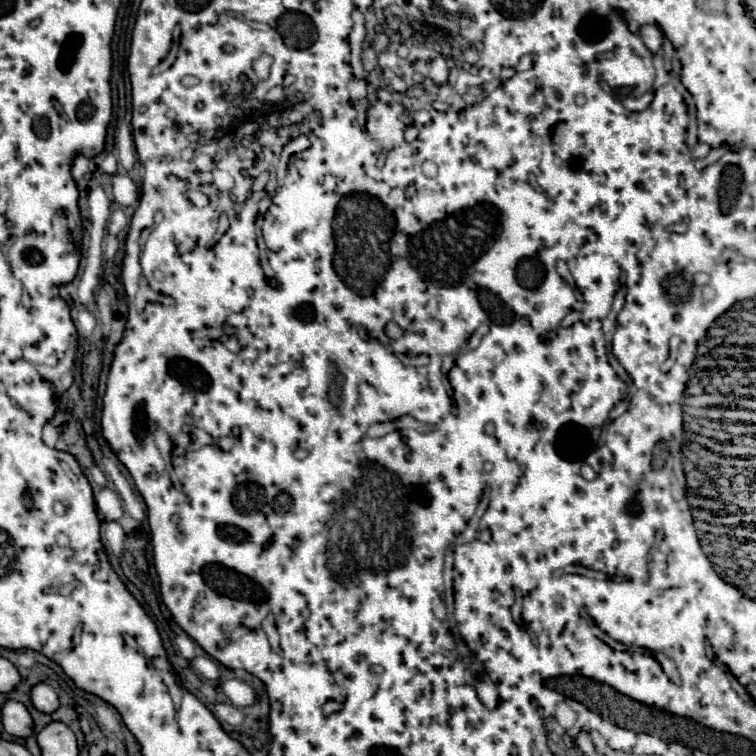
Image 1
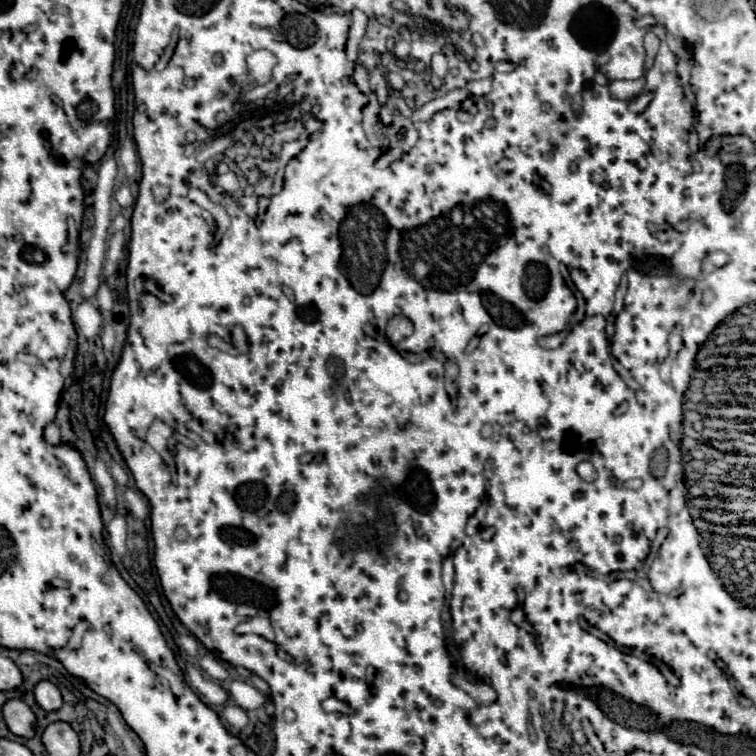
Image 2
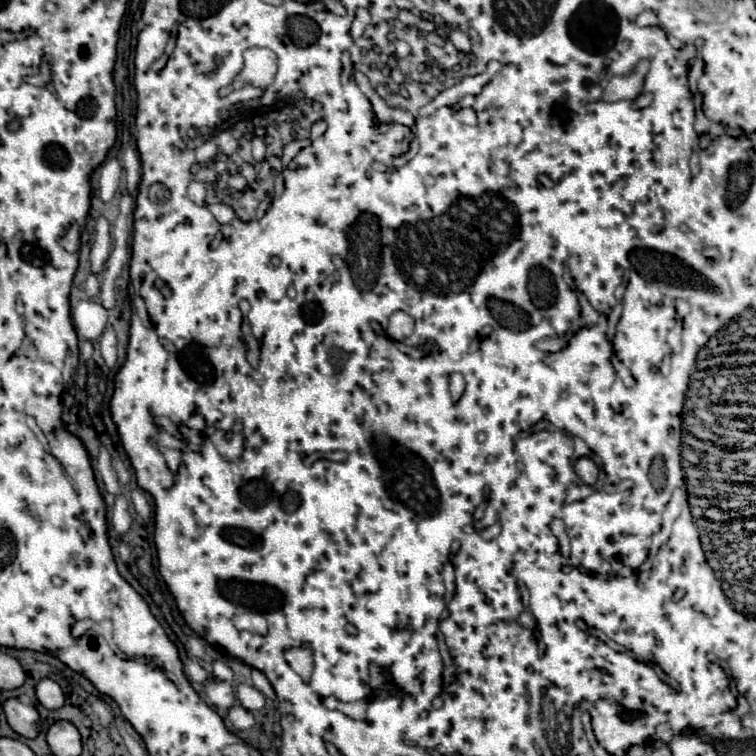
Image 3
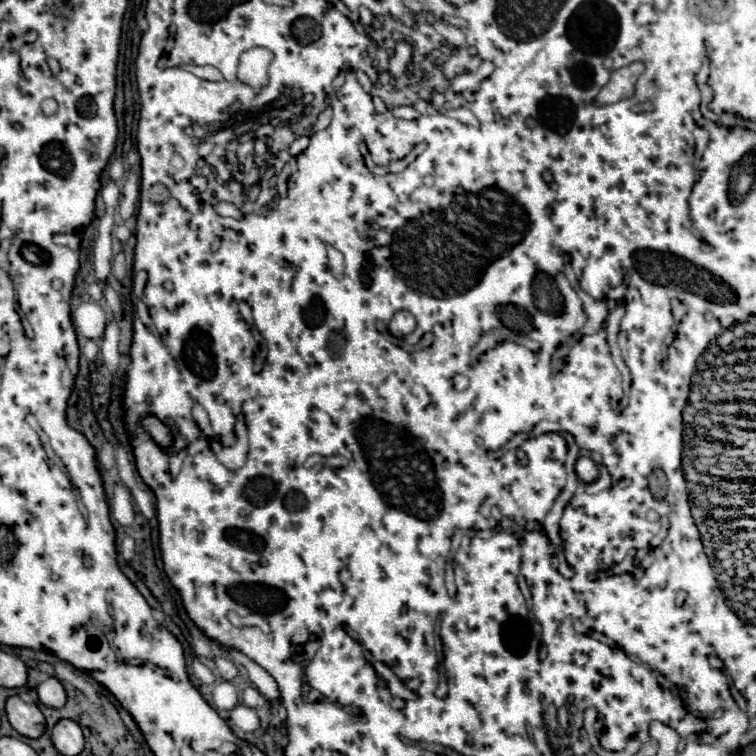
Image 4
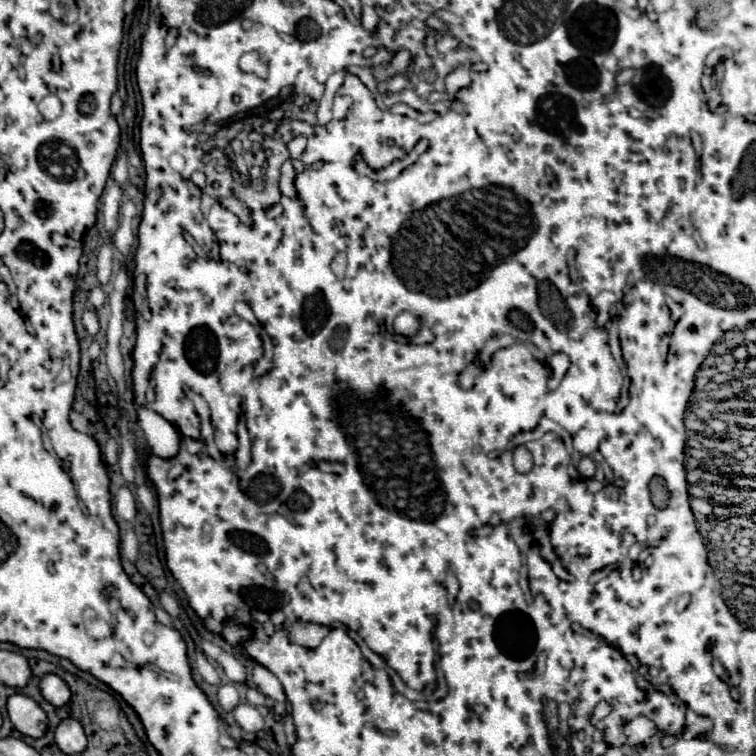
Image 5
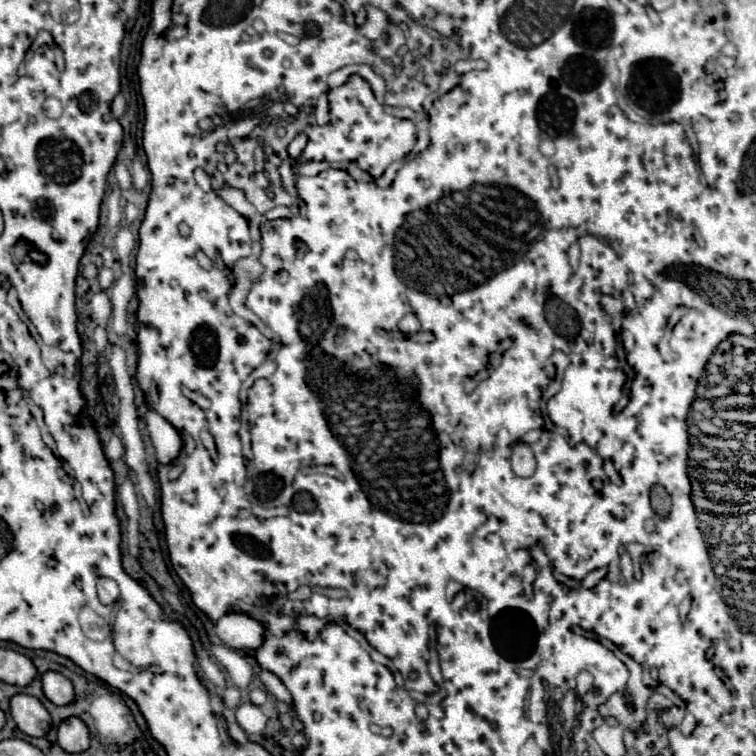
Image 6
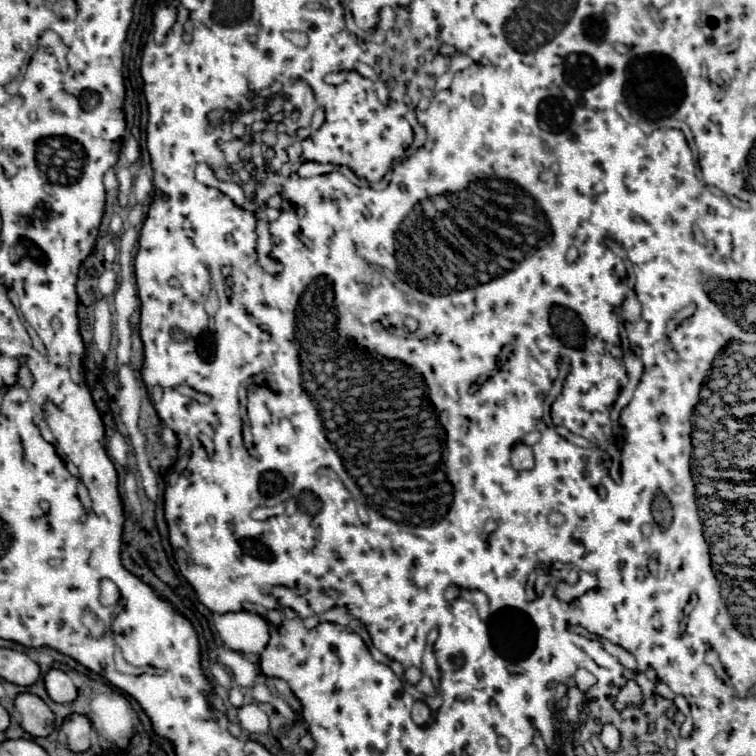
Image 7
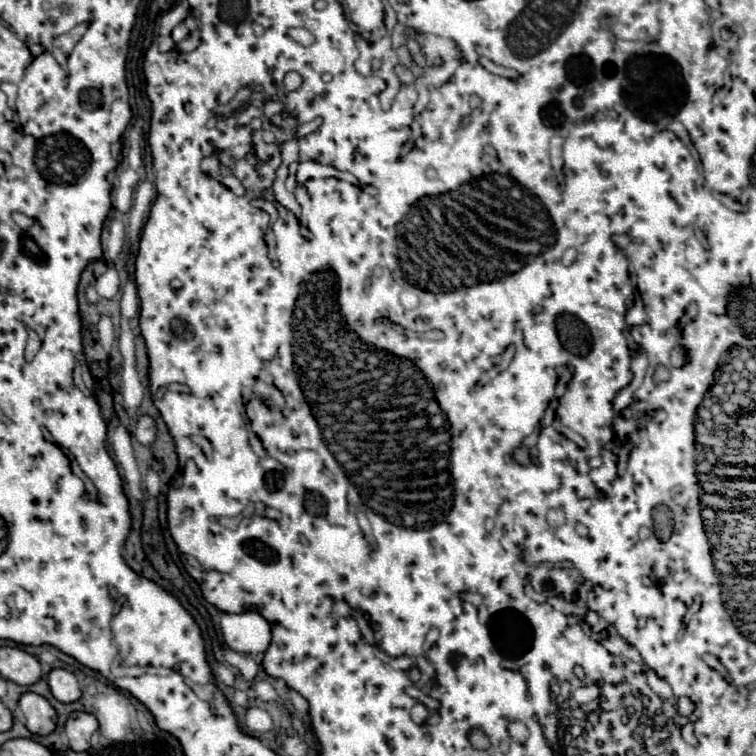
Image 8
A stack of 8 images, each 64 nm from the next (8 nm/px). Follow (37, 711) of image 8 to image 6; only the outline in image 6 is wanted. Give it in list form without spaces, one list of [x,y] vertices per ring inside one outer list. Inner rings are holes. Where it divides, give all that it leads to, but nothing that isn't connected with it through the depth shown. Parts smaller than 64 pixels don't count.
[[[16,694],[10,700],[10,712],[18,728],[28,736],[44,736],[52,726],[50,712],[30,694]]]

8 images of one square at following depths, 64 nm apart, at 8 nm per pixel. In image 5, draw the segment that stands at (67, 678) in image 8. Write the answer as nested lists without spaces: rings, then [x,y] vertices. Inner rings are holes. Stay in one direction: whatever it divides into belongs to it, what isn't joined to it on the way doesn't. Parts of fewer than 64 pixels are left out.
[[[46,674],[42,678],[42,682],[40,682],[40,690],[42,690],[42,696],[52,706],[58,706],[58,708],[64,706],[70,700],[70,696],[72,696],[68,684],[60,676],[56,676],[56,674]]]

